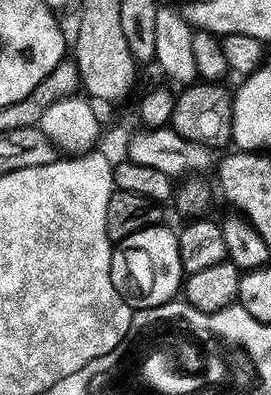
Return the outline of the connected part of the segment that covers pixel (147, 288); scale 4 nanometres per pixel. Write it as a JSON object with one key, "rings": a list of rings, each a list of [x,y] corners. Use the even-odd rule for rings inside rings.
{"rings":[[[163,223],[152,224],[148,228],[138,230],[138,234],[130,234],[130,238],[119,241],[113,247],[110,262],[110,278],[114,282],[114,290],[132,309],[158,307],[173,299],[181,291],[182,277],[185,275],[182,262],[179,260],[179,238],[175,231],[164,228]]]}

